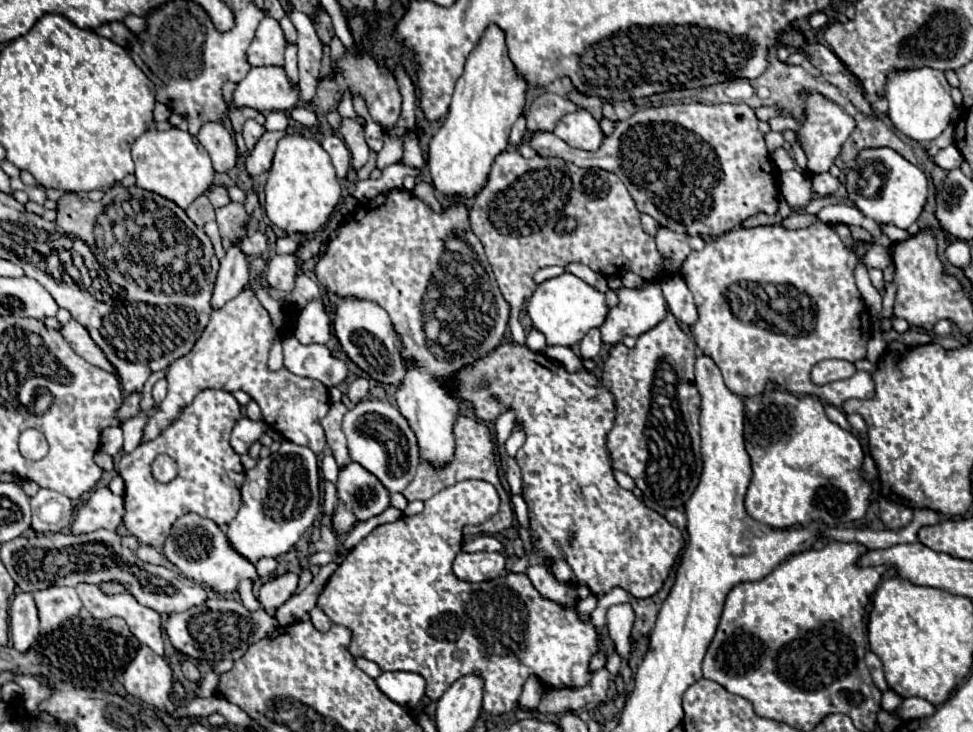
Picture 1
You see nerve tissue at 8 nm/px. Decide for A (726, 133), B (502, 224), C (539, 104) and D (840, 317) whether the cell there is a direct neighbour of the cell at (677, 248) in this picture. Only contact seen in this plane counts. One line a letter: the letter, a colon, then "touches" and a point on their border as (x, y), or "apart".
A: touches (673, 229)
B: touches (662, 253)
C: apart
D: touches (682, 262)

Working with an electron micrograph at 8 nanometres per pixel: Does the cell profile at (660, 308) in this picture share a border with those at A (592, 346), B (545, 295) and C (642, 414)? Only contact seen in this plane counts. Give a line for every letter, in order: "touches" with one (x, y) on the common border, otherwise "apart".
A: touches (601, 335)
B: touches (605, 318)
C: touches (654, 326)

